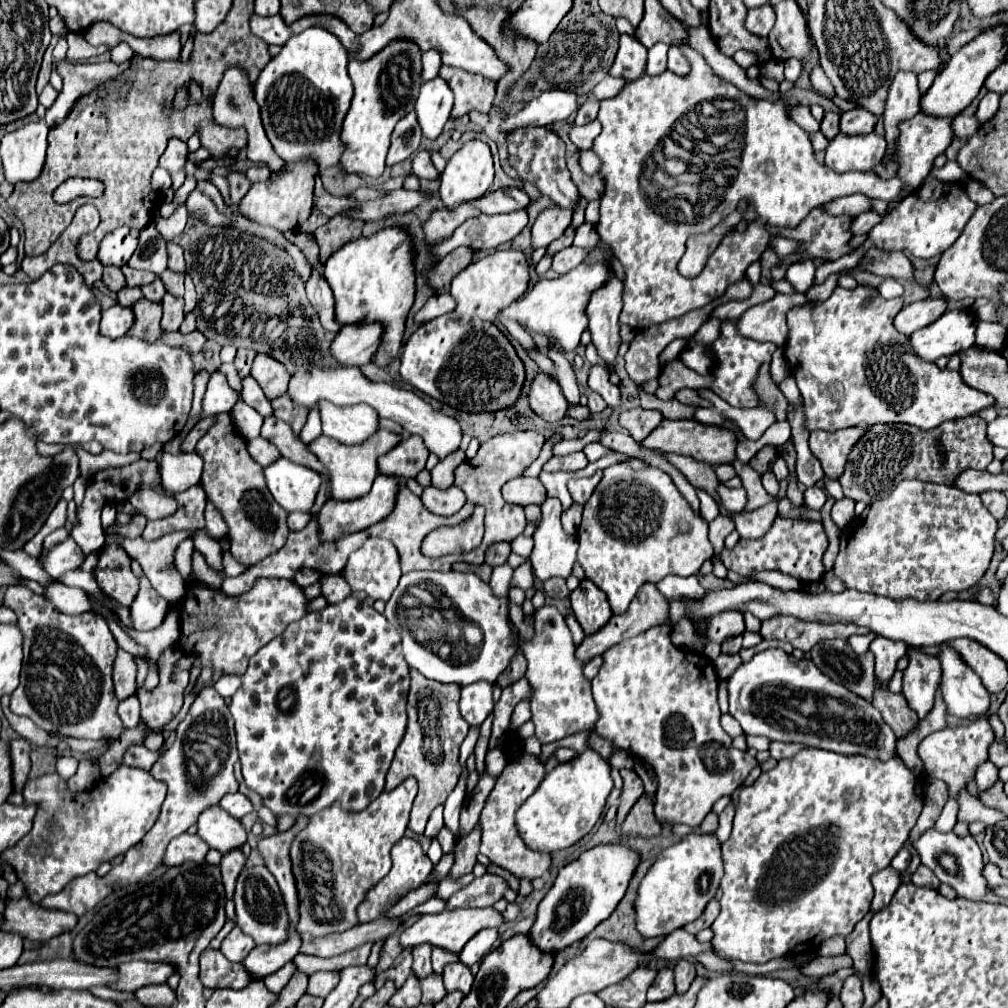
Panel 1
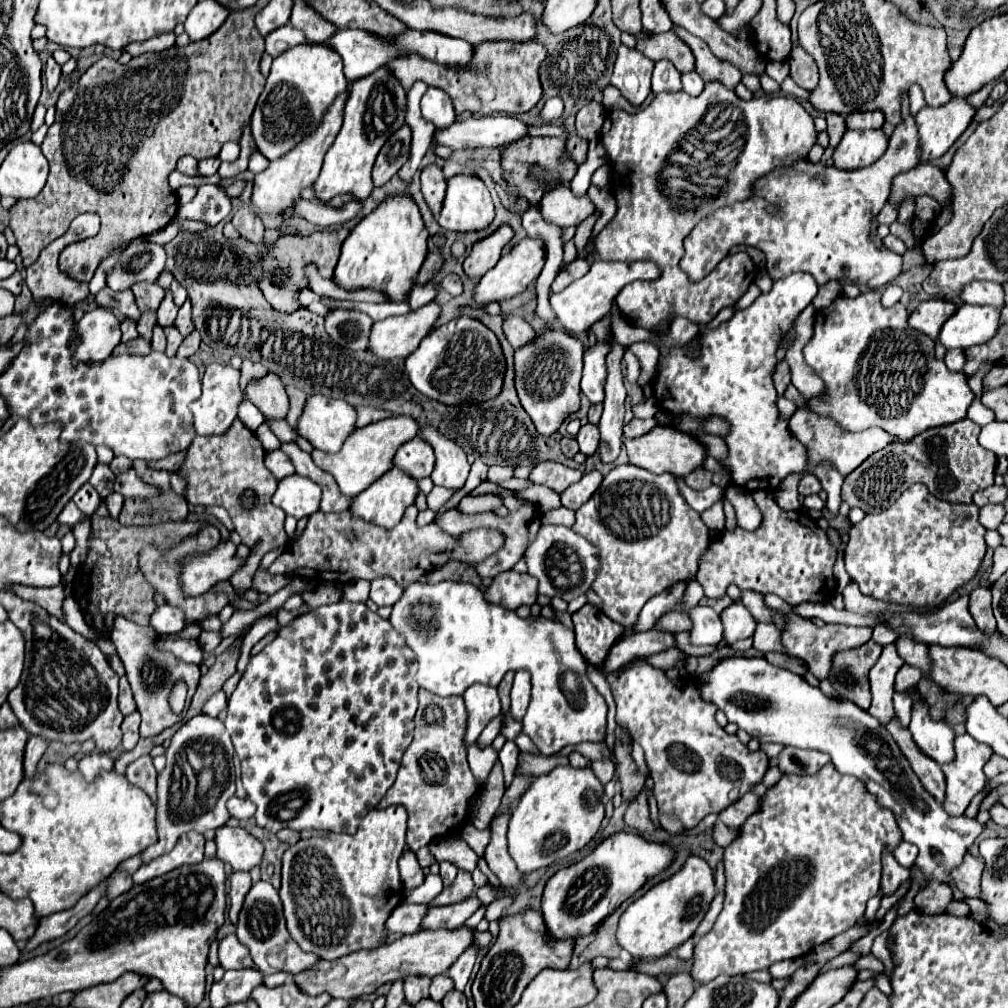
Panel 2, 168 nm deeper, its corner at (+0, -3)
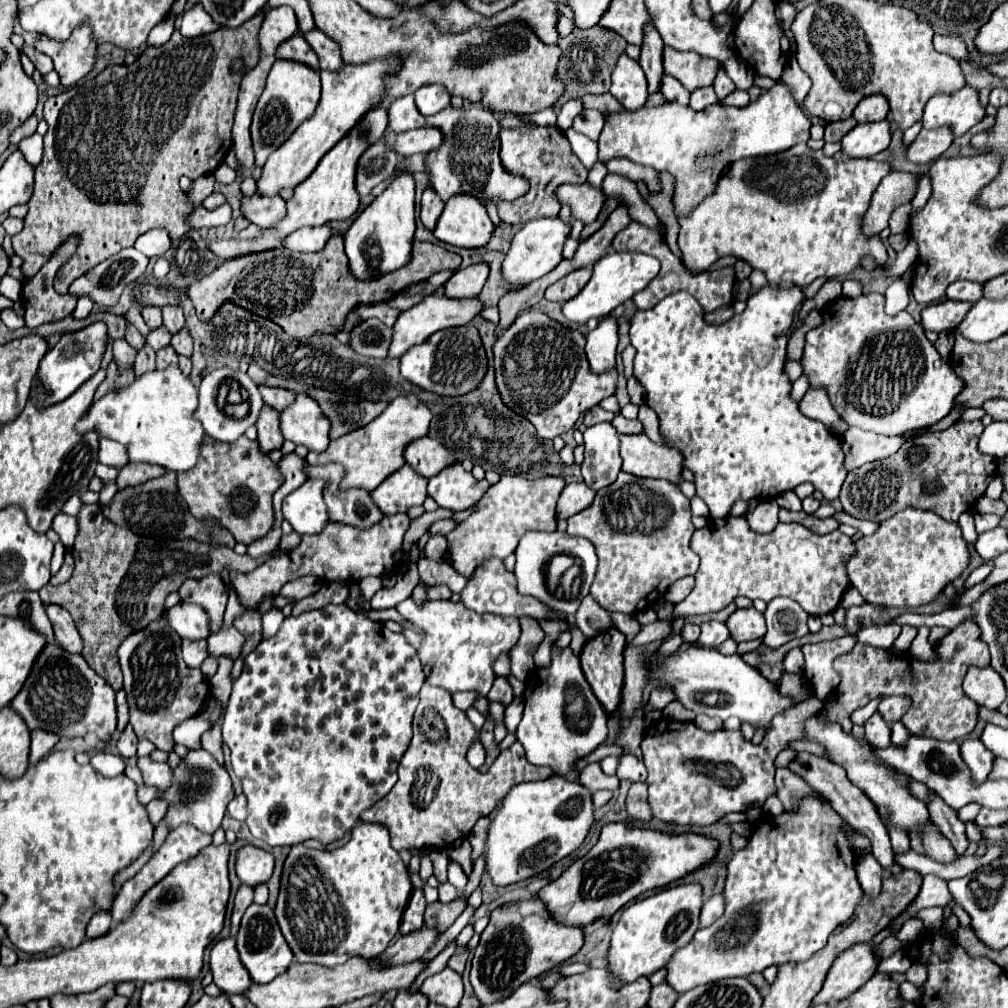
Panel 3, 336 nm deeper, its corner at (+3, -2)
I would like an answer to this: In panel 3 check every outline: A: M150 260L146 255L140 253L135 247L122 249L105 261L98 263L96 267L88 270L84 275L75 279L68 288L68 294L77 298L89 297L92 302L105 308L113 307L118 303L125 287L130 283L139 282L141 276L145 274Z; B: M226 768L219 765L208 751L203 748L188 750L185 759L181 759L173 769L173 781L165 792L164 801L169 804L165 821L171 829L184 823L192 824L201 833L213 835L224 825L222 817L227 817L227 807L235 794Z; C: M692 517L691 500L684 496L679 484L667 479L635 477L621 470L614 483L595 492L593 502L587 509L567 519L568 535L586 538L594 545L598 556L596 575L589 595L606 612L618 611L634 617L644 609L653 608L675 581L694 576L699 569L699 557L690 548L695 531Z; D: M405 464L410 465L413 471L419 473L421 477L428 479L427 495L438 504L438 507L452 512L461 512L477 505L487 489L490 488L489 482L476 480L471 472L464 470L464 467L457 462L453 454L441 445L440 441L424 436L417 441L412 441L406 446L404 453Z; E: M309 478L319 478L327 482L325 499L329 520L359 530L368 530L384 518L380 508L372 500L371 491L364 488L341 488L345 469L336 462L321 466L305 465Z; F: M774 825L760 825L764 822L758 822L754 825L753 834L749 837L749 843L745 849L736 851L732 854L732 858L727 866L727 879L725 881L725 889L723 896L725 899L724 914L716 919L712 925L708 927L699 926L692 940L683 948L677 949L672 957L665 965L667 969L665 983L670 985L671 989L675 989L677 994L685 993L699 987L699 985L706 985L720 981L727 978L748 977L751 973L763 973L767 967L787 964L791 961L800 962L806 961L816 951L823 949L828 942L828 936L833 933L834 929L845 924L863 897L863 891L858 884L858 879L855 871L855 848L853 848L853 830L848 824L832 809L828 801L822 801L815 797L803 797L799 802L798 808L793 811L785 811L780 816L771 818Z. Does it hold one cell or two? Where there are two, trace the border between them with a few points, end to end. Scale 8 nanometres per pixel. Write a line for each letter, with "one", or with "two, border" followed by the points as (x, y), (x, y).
A: one
B: one
C: one
D: two, border (456, 462), (446, 466), (429, 480)
E: one
F: one

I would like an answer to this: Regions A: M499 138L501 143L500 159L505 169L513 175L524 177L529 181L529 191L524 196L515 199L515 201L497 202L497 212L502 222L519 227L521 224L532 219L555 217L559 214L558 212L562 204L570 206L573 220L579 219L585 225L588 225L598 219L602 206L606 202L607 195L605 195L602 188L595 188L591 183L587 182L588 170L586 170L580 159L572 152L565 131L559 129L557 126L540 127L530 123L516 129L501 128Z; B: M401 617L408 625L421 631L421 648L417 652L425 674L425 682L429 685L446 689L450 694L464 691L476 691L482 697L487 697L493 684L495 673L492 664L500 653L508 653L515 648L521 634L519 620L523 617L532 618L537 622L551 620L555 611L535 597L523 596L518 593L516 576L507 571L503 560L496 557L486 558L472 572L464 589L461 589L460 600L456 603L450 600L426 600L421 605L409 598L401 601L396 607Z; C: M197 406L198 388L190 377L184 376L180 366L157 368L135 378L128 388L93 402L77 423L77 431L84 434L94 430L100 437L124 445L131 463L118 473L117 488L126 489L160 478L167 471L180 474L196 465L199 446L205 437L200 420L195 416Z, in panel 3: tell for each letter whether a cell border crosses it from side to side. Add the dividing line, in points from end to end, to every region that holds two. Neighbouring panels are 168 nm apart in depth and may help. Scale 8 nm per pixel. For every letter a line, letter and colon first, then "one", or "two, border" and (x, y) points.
A: two, border (586, 182), (561, 184), (555, 190), (557, 199), (561, 204)
B: two, border (459, 601), (467, 608), (481, 613), (490, 612), (506, 617), (515, 616), (519, 619)
C: two, border (131, 462), (155, 463), (167, 470)

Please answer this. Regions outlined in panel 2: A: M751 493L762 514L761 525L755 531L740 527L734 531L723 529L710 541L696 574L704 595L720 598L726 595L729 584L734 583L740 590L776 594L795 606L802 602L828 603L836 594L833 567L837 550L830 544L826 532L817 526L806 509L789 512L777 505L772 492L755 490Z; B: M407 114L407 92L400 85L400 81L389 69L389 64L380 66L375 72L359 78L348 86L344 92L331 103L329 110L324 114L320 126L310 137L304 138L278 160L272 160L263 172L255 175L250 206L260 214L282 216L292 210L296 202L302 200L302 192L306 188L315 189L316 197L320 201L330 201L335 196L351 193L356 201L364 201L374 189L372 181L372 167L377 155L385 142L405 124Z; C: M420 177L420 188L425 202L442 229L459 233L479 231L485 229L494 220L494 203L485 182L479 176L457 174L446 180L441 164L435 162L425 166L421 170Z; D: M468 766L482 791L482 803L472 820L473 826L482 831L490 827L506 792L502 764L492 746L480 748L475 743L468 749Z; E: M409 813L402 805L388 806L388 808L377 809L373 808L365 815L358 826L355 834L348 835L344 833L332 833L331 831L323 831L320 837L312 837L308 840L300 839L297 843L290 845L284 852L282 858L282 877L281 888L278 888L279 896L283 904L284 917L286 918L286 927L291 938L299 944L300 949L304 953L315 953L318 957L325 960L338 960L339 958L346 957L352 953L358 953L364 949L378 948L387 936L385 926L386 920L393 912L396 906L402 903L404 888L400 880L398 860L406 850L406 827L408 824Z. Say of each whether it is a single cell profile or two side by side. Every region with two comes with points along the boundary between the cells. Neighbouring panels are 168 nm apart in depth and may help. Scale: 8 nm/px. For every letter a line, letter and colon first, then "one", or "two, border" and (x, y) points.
A: one
B: two, border (348, 92), (342, 107), (340, 127), (324, 154), (322, 166), (312, 186)
C: two, border (446, 180), (443, 201), (437, 217)
D: two, border (497, 760), (491, 766), (486, 780), (481, 787)
E: one

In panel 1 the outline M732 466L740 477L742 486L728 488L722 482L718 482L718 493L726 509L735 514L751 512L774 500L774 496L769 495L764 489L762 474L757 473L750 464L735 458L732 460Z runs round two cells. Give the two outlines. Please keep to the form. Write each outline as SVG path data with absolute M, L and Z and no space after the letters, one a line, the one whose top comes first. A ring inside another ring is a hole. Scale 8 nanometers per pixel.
M739 459L732 460L737 476L740 477L742 487L748 495L746 512L754 511L755 508L764 506L774 500L774 496L769 495L762 484L762 474L757 473L750 464L742 463Z
M718 482L718 493L723 506L730 512L735 514L746 512L748 495L744 487L728 488L722 482Z

